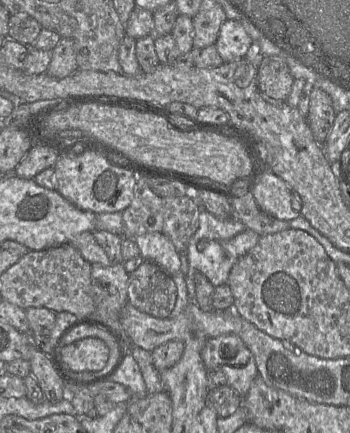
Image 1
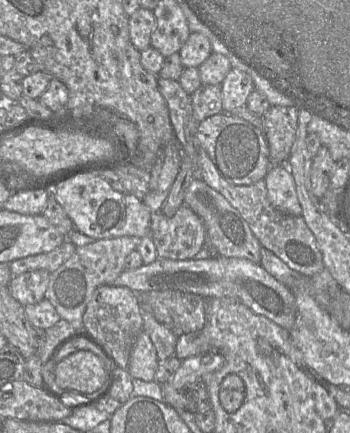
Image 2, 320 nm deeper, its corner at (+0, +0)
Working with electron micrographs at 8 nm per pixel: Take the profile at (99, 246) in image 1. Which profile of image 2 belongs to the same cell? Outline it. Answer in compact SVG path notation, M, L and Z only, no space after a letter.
M66 239L62 245L51 252L13 260L9 263L10 271L13 277L28 271L37 270L45 270L52 273L75 253L76 248L73 242Z

